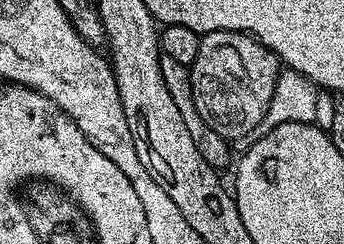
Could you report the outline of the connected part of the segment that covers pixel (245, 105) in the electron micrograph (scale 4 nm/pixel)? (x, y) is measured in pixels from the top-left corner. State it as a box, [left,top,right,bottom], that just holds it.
[190,32,281,142]

